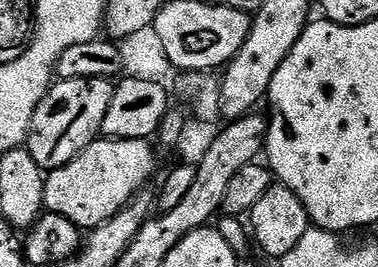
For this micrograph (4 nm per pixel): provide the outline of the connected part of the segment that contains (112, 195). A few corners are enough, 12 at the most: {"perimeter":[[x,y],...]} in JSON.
{"perimeter":[[94,140],[46,175],[45,208],[97,228],[152,178],[149,140]]}

